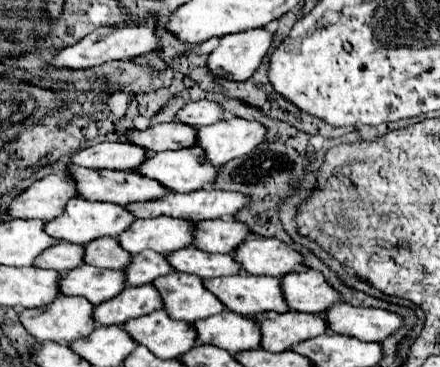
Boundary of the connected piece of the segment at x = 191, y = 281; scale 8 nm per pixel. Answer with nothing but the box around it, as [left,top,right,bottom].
[152,273,226,323]

